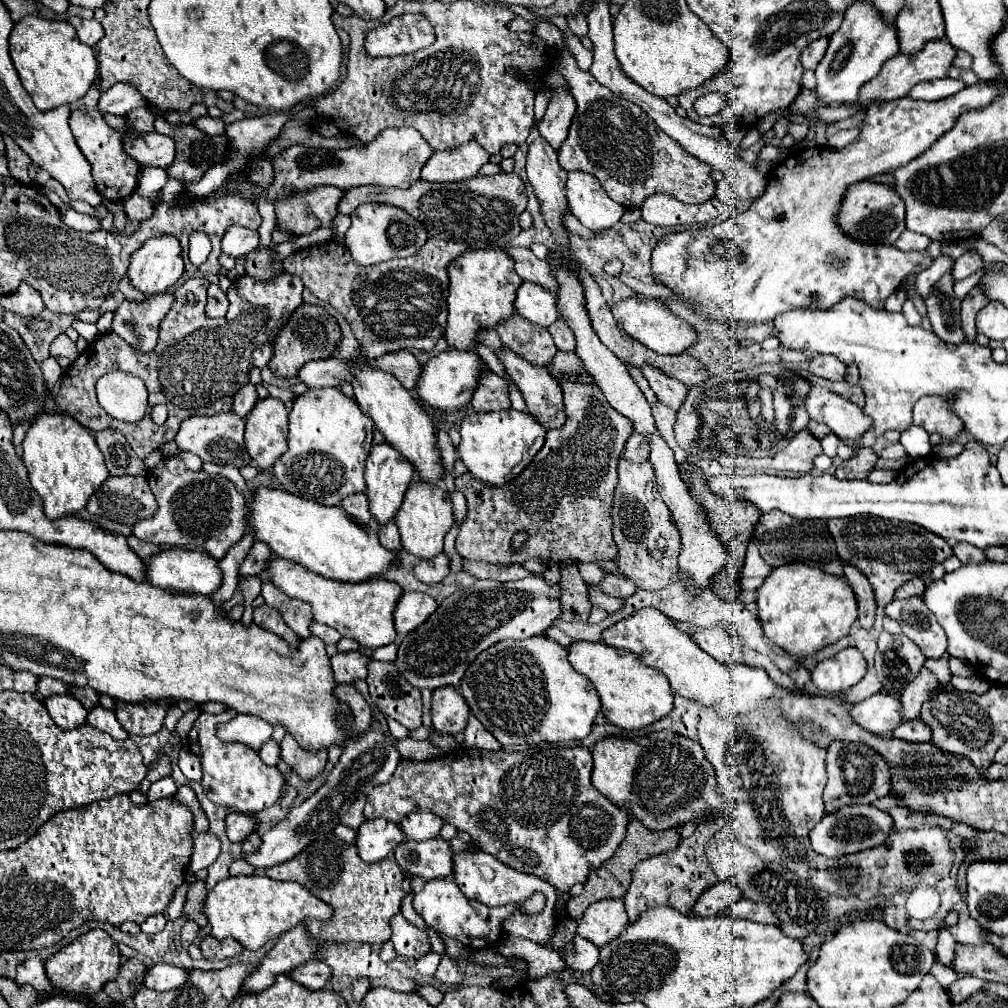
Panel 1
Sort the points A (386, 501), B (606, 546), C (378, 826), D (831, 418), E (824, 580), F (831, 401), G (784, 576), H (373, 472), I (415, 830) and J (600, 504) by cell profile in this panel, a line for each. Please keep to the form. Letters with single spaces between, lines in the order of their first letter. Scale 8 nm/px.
A H
B J
C
D F
E G
I

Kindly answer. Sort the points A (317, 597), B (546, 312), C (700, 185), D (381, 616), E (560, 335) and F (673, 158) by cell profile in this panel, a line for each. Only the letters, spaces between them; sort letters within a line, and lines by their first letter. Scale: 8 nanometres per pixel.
A D
B
C F
E

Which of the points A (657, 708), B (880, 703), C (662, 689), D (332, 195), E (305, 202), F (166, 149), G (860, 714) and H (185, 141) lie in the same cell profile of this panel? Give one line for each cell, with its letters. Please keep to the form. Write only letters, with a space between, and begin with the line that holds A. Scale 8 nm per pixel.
A C
B G
D E
F
H

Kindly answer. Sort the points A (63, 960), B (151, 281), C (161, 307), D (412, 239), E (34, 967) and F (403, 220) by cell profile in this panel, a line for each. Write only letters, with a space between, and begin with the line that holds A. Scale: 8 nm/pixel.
A
B
C
D F
E

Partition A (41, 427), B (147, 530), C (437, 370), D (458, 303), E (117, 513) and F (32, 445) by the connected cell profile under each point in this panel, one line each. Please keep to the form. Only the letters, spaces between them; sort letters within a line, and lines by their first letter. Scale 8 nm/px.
A F
B
C
D
E

